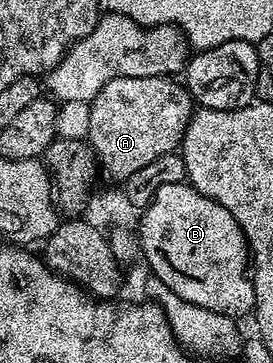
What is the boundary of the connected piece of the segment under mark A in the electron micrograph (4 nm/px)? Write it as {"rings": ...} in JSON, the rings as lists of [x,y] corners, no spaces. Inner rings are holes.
{"rings":[[[170,76],[108,80],[89,104],[92,117],[88,120],[88,141],[97,165],[101,173],[103,170],[108,177],[119,180],[125,180],[158,156],[175,153],[196,109],[189,90]]]}

